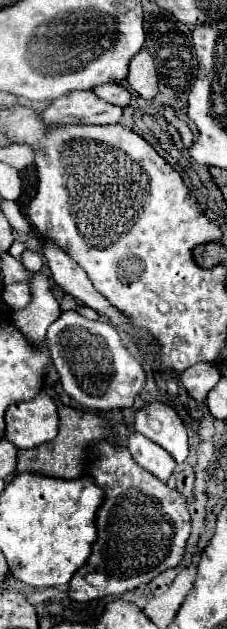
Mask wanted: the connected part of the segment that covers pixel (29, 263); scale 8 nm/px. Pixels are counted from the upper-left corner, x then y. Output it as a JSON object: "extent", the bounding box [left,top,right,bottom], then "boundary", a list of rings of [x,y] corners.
{"extent":[20,250,42,272],"boundary":[[[26,250],[26,252],[20,256],[20,260],[22,260],[22,264],[24,264],[28,270],[32,270],[32,272],[42,270],[42,256],[36,254],[34,250]]]}

